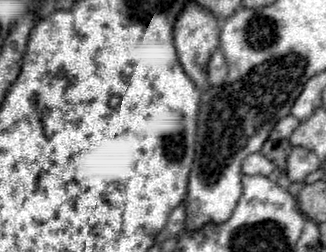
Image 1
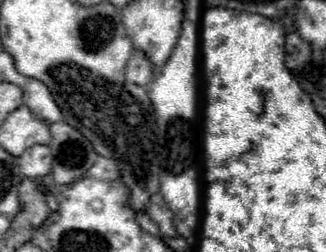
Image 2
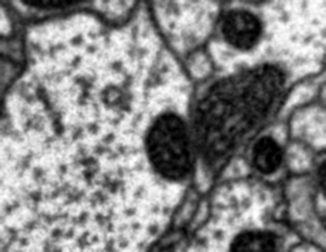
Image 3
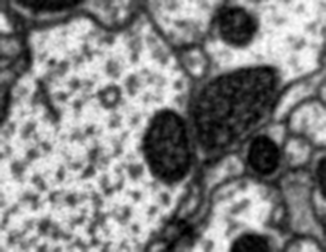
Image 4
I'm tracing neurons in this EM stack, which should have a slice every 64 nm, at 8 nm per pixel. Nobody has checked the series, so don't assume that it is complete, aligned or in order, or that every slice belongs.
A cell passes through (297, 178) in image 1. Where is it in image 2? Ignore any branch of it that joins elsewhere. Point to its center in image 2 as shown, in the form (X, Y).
(34, 164)

